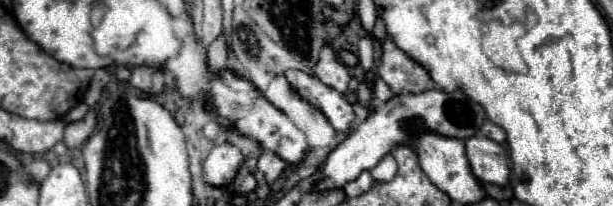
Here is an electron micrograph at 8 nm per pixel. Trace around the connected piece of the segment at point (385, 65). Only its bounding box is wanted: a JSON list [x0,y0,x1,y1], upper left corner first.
[379,34,437,94]

